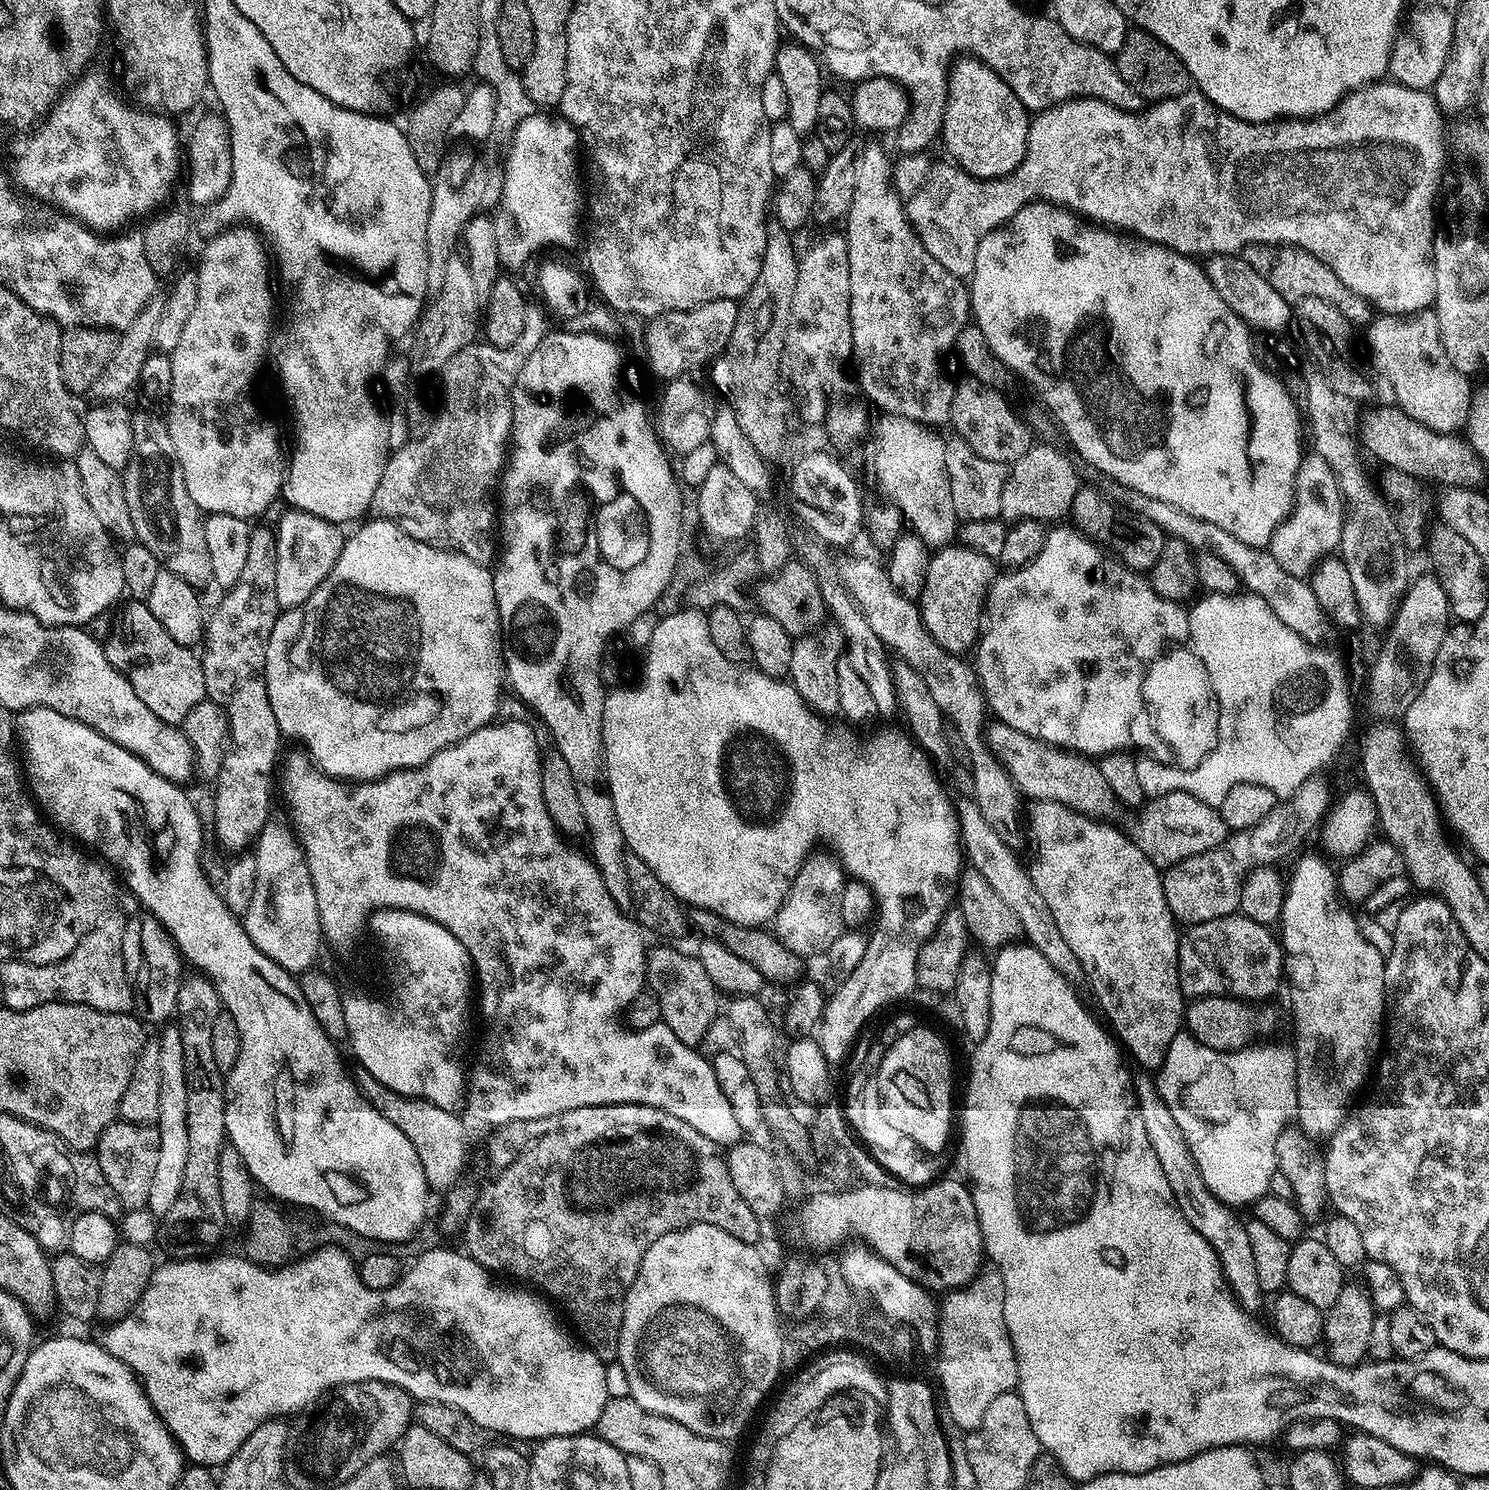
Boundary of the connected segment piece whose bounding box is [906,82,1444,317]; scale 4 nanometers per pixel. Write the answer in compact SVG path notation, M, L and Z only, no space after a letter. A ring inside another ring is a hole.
M1376 82L1371 86L1361 86L1356 91L1349 92L1345 99L1338 101L1336 107L1323 113L1324 122L1322 124L1334 124L1334 140L1340 140L1340 144L1332 144L1332 148L1312 148L1312 144L1304 144L1304 148L1280 148L1280 146L1294 146L1292 144L1294 130L1304 130L1304 126L1296 126L1296 118L1281 118L1267 122L1239 120L1229 112L1224 112L1221 108L1216 107L1216 103L1199 90L1189 90L1171 100L1158 100L1149 103L1143 110L1116 108L1104 100L1091 98L1066 100L1062 104L1057 104L1039 113L1029 123L1026 154L1014 172L1009 173L1008 176L997 176L994 180L980 180L976 176L970 175L965 168L961 168L955 162L933 163L925 183L917 192L907 197L906 213L916 233L920 235L922 246L926 246L926 250L930 250L930 254L934 254L934 258L938 258L938 262L942 262L942 266L946 266L946 270L950 270L950 274L961 278L971 277L978 254L978 246L984 235L999 228L1018 209L1025 208L1037 198L1043 197L1040 195L1045 192L1048 195L1045 197L1051 203L1075 210L1091 221L1101 222L1113 229L1139 236L1141 240L1165 244L1167 248L1173 248L1175 252L1181 252L1184 256L1193 258L1240 254L1250 244L1283 244L1293 248L1301 248L1304 252L1314 250L1314 256L1323 260L1324 264L1333 272L1335 279L1343 287L1349 288L1354 294L1369 301L1373 309L1397 317L1415 314L1424 309L1431 309L1436 303L1432 296L1432 268L1428 268L1428 216L1432 216L1432 212L1428 212L1428 196L1424 196L1424 200L1420 200L1422 196L1418 196L1418 192L1414 192L1414 178L1406 176L1406 172L1420 172L1418 164L1422 164L1422 154L1418 152L1418 148L1414 144L1408 144L1402 138L1398 140L1398 138L1372 136L1372 132L1396 132L1402 126L1406 126L1406 130L1422 130L1424 134L1434 134L1434 156L1438 156L1438 160L1441 160L1440 118L1444 112L1441 111L1439 103L1431 91L1410 89L1395 82L1384 83Z

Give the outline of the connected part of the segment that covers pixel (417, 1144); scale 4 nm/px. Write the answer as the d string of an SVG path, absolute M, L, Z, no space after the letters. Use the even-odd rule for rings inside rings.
M357 1067L354 1072L356 1086L363 1093L365 1100L373 1104L414 1146L418 1154L418 1162L422 1162L422 1170L426 1174L426 1182L433 1193L447 1194L457 1187L460 1175L464 1172L464 1163L468 1160L468 1132L464 1124L455 1115L453 1109L434 1106L419 1096L403 1096L390 1090L378 1078L371 1076L365 1068Z

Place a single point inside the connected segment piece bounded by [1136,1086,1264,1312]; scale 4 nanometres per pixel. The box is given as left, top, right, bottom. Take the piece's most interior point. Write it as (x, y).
(1216, 1221)

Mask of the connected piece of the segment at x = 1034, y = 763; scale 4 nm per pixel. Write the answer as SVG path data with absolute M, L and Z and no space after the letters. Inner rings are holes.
M999 722L987 729L986 739L1025 797L1032 796L1033 801L1058 802L1083 816L1093 818L1108 818L1118 807L1117 796L1102 776L1100 765L1095 759L1067 748L1057 748L1054 744L1047 744L1045 740L1022 734L1022 730L1014 730Z

